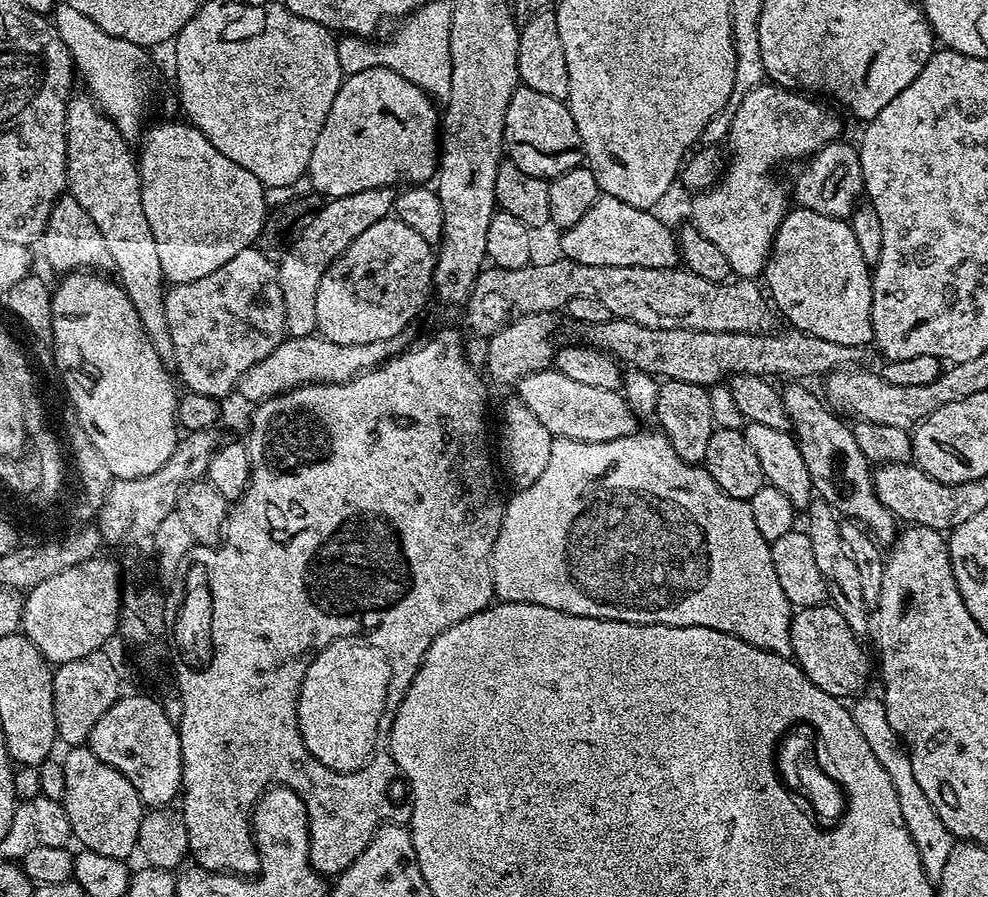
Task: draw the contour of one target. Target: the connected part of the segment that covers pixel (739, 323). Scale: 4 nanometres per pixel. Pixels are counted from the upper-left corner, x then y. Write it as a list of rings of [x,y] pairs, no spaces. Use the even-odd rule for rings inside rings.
[[[557,258],[557,260],[548,260],[545,264],[534,262],[518,270],[506,270],[495,266],[481,269],[478,278],[472,284],[464,310],[470,322],[469,331],[484,337],[489,337],[504,327],[513,319],[513,316],[526,316],[540,312],[556,314],[559,308],[560,311],[567,309],[570,298],[595,298],[596,301],[602,302],[602,306],[606,306],[606,310],[610,310],[613,318],[638,322],[638,326],[685,328],[703,332],[768,332],[771,329],[774,312],[761,285],[756,283],[757,281],[752,278],[736,278],[722,284],[706,282],[706,278],[698,278],[698,274],[680,266],[674,268],[582,266],[582,262]]]

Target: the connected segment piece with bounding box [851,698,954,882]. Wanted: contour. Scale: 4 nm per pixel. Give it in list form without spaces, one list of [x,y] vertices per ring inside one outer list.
[[[857,699],[851,705],[854,722],[858,730],[862,730],[866,742],[870,742],[870,750],[874,750],[874,758],[878,758],[882,770],[886,770],[886,774],[890,774],[890,782],[894,782],[894,790],[898,794],[898,807],[902,810],[902,822],[906,822],[906,830],[910,830],[910,838],[918,848],[922,870],[929,880],[939,881],[942,869],[946,866],[946,858],[950,858],[954,837],[946,830],[942,818],[938,818],[934,806],[930,806],[930,798],[922,794],[922,786],[918,786],[918,781],[914,778],[914,770],[910,766],[908,749],[904,747],[904,742],[894,730],[894,726],[890,726],[890,718],[886,718],[883,699],[864,699]]]

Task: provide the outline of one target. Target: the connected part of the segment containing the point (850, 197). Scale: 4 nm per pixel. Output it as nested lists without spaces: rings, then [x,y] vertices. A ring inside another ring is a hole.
[[[843,139],[834,140],[832,143],[822,146],[810,157],[807,162],[799,165],[800,173],[796,176],[792,188],[790,184],[790,196],[799,207],[806,210],[814,210],[814,214],[826,214],[826,218],[838,218],[848,220],[857,204],[861,203],[864,196],[864,179],[862,178],[862,166],[860,165],[860,149],[855,143],[844,144]]]

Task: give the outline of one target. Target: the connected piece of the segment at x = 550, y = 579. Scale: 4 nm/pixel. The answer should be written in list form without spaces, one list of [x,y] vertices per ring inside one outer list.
[[[638,430],[633,436],[614,438],[614,442],[578,442],[570,438],[552,441],[552,453],[546,470],[529,488],[521,488],[513,500],[504,505],[502,526],[492,551],[492,591],[504,602],[526,602],[534,606],[550,606],[550,610],[562,610],[582,618],[602,618],[635,624],[665,624],[666,626],[706,626],[710,630],[722,630],[742,638],[749,646],[758,646],[779,656],[788,656],[790,646],[790,622],[794,611],[791,602],[778,586],[778,574],[774,574],[772,546],[754,522],[747,500],[730,498],[710,478],[702,466],[686,464],[659,431]]]

